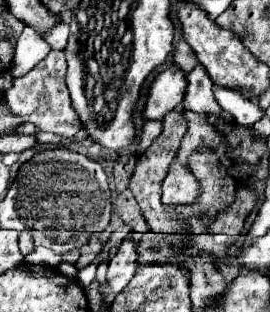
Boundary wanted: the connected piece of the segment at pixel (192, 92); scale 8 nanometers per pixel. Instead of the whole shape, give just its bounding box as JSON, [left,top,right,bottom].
[181,67,234,122]

